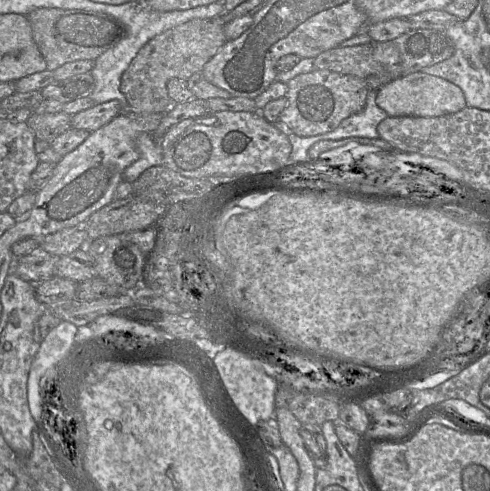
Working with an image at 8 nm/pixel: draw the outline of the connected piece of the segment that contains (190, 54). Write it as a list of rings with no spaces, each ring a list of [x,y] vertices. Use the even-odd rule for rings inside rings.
[[[221,17],[193,19],[157,35],[147,42],[131,61],[121,76],[120,92],[125,96],[127,109],[134,114],[165,114],[173,105],[167,92],[167,82],[172,78],[187,81],[193,74],[202,72],[206,63],[226,43],[225,23]]]

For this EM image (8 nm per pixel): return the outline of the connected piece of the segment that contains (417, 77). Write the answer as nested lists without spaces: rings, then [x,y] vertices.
[[[422,71],[404,74],[377,91],[377,105],[390,117],[439,117],[466,108],[464,93],[457,85]]]

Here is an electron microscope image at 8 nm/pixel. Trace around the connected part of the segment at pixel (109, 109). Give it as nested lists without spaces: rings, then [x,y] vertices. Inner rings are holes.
[[[117,100],[95,104],[89,109],[72,115],[71,127],[91,133],[109,123],[123,111],[124,107]]]

